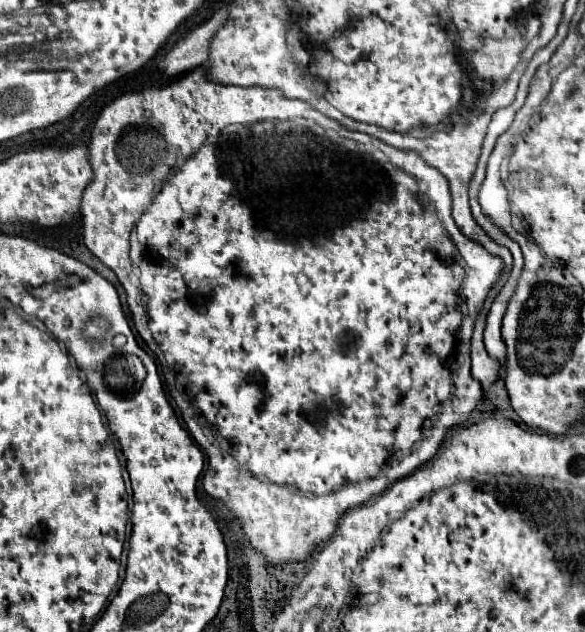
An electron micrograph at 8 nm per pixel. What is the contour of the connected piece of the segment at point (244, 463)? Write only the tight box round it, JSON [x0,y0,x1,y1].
[81,68,503,566]

